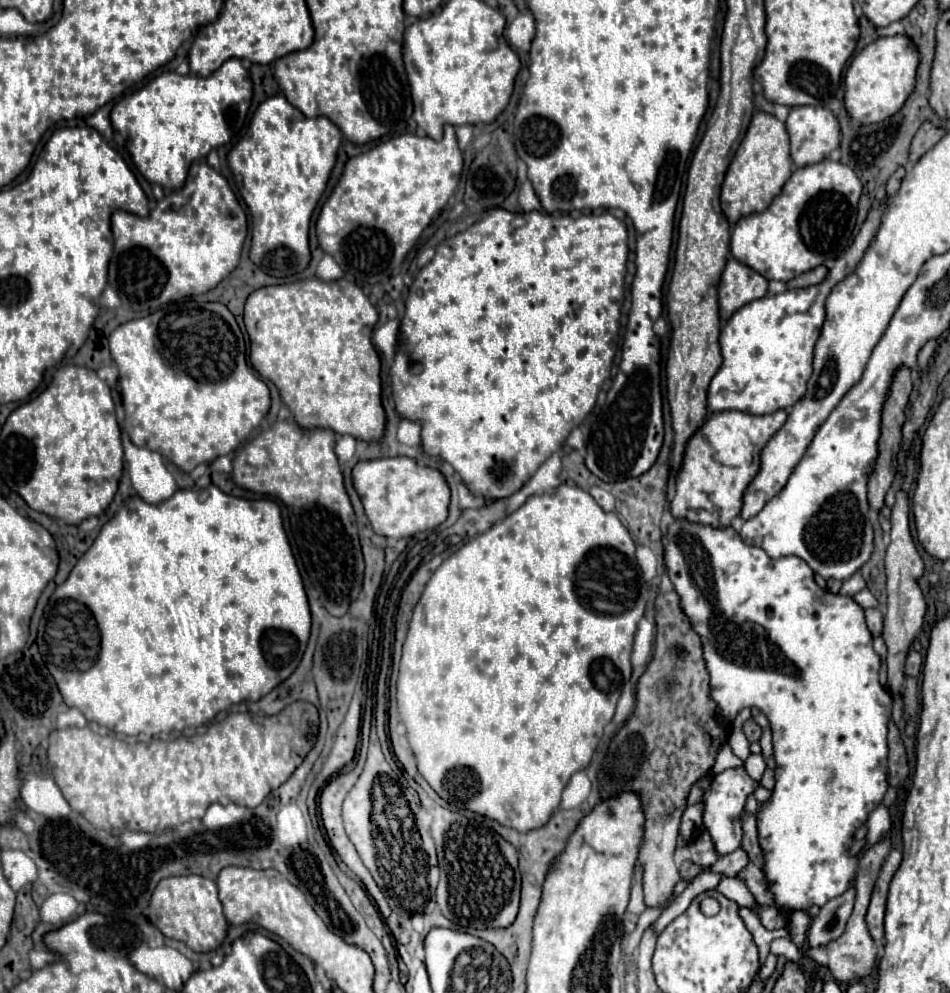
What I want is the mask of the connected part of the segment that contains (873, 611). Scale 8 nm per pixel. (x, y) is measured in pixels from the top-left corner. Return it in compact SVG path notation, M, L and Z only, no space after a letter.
M868 608L866 610L866 624L868 624L872 636L882 634L882 622L884 622L884 614L878 608Z

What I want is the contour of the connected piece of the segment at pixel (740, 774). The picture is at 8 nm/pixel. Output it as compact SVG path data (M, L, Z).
M734 768L734 770L724 770L712 778L710 792L704 796L704 828L710 832L716 852L720 856L734 852L736 848L742 846L742 814L744 814L744 804L750 794L758 788L758 782L748 776L744 768Z

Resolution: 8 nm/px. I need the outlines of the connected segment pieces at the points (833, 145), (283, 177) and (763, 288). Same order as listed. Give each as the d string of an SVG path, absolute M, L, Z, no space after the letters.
M794 106L786 128L790 134L790 156L796 168L822 162L822 158L830 158L840 146L840 124L822 106Z
M284 96L264 100L246 136L228 154L236 186L252 214L250 260L274 278L304 272L310 262L308 230L314 208L336 164L342 132L328 118L306 118Z
M730 260L722 272L718 286L720 318L728 320L730 314L734 314L734 310L742 308L746 302L764 298L766 292L768 292L768 280L762 278L762 274L750 270L738 260Z

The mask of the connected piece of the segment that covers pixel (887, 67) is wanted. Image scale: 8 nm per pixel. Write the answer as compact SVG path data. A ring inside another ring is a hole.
M896 34L888 38L878 38L858 52L846 70L846 110L860 124L874 124L894 116L908 96L914 92L918 70L918 48L910 36Z

